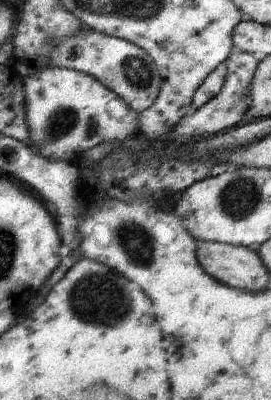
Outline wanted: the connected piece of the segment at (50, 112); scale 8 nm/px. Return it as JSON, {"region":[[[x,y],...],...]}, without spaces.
{"region":[[[50,66],[39,71],[22,71],[22,84],[32,150],[46,160],[82,159],[84,152],[94,146],[103,142],[119,146],[128,136],[139,133],[139,114],[128,110],[124,118],[112,118],[108,114],[108,104],[118,95],[88,74]]]}

